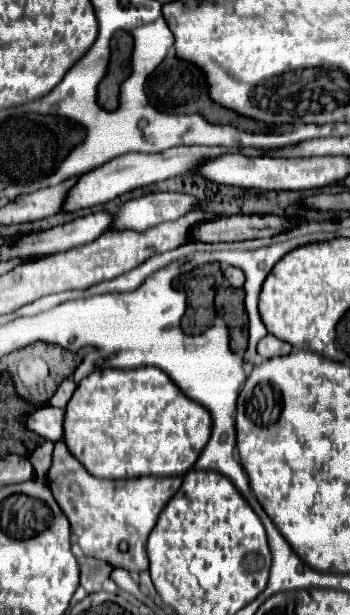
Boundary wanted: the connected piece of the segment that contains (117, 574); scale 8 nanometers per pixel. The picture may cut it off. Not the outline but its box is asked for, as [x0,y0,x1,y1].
[110,568,140,598]

